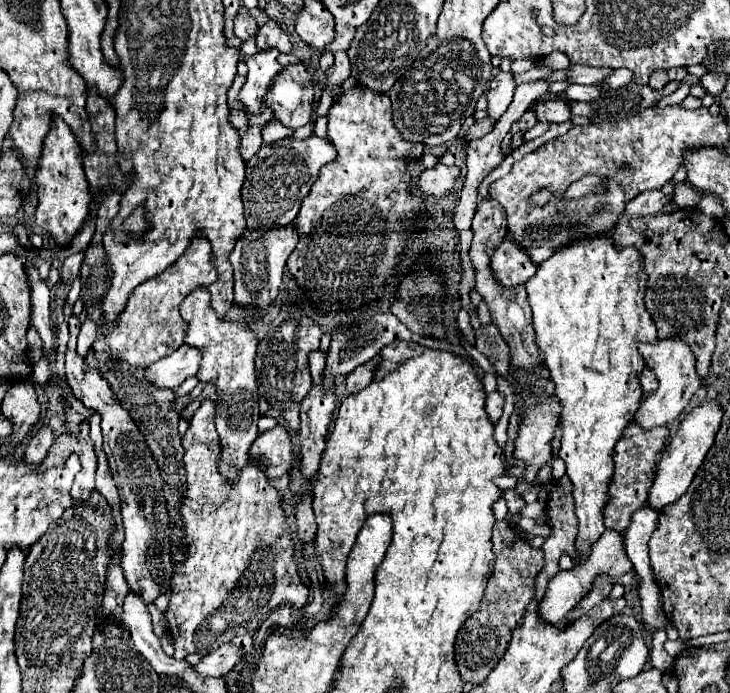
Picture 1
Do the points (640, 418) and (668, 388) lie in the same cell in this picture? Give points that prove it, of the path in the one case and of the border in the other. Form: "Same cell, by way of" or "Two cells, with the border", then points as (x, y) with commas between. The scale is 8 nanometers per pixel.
Same cell, by way of (640, 416), (661, 393)

